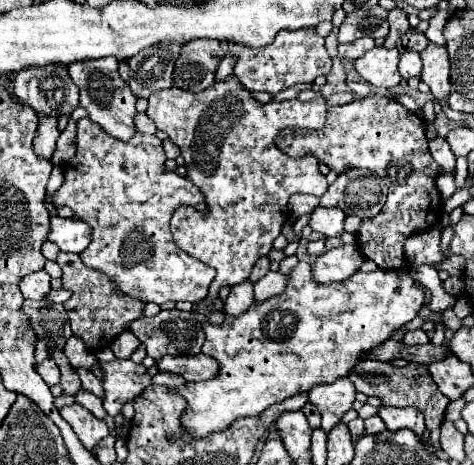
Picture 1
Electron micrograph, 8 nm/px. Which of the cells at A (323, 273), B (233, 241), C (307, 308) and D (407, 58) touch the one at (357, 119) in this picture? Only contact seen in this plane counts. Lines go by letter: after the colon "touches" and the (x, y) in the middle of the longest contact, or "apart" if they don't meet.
A: touches (361, 250)
B: touches (300, 129)
C: touches (384, 269)
D: apart

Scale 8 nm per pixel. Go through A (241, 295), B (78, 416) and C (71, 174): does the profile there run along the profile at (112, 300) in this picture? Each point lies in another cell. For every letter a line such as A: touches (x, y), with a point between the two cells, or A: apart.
A: apart
B: apart
C: touches (110, 280)

